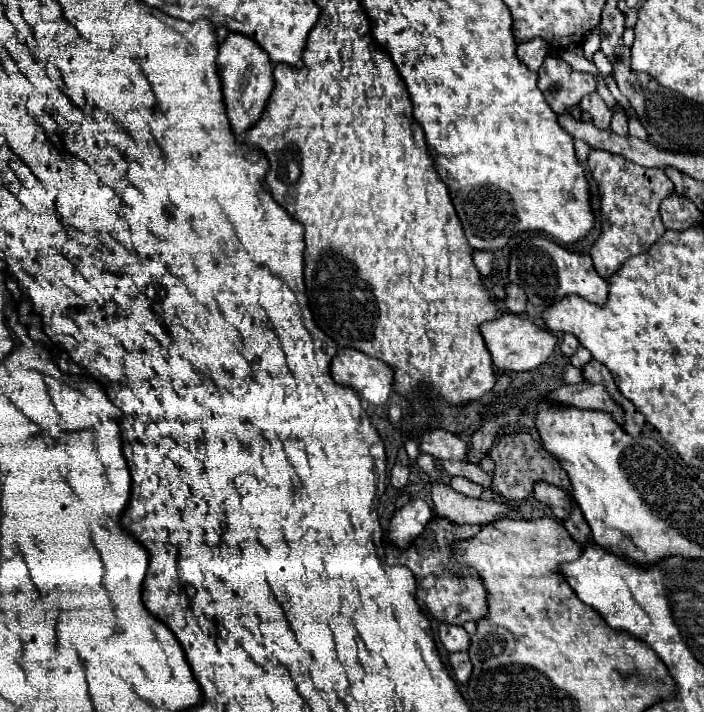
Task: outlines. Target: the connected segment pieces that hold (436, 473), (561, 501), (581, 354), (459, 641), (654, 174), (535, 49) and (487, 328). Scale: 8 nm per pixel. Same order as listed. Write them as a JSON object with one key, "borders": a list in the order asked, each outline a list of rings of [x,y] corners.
{"borders":[[[[422,454],[416,458],[422,472],[428,474],[432,482],[432,500],[436,506],[436,514],[454,524],[488,524],[496,518],[504,518],[506,514],[514,512],[516,508],[510,504],[500,504],[492,500],[472,500],[454,491],[449,485],[440,480],[440,468],[434,456]]],[[[540,482],[534,488],[534,498],[542,504],[548,504],[552,508],[554,516],[560,520],[566,520],[572,512],[572,496],[566,490],[560,490],[558,486]]],[[[578,346],[578,350],[576,350],[576,352],[572,354],[572,358],[570,358],[570,364],[572,364],[572,366],[576,366],[576,368],[582,368],[590,358],[592,358],[592,356],[590,356],[590,352],[588,352],[586,348]]],[[[440,624],[438,634],[440,634],[440,640],[442,640],[442,644],[448,652],[466,650],[468,644],[470,644],[468,632],[462,626],[456,626],[456,624]]],[[[604,150],[590,152],[588,168],[598,182],[602,214],[606,220],[602,224],[600,238],[592,246],[592,260],[596,272],[604,276],[604,280],[610,280],[610,276],[620,270],[622,262],[626,262],[630,256],[648,252],[648,248],[666,232],[658,208],[660,202],[674,192],[674,184],[660,168],[644,168]]],[[[532,38],[528,42],[518,44],[518,58],[530,68],[530,70],[538,70],[546,58],[548,52],[548,44],[540,38]]],[[[512,312],[502,314],[496,320],[488,320],[488,322],[480,324],[480,332],[482,332],[486,348],[492,356],[492,366],[498,374],[500,372],[502,374],[504,372],[524,372],[524,370],[538,368],[542,362],[546,362],[546,358],[554,352],[554,346],[556,346],[556,338],[552,334],[538,328],[528,318],[522,318]]]]}

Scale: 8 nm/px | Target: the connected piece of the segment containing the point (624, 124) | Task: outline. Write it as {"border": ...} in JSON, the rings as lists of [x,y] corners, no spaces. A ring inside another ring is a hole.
{"border":[[[616,104],[612,108],[612,124],[610,124],[610,130],[616,132],[616,134],[620,134],[620,136],[626,136],[628,134],[628,114],[626,114],[626,110],[620,104]]]}

